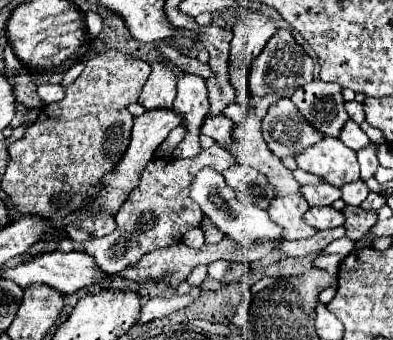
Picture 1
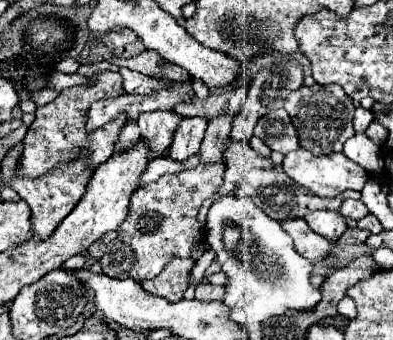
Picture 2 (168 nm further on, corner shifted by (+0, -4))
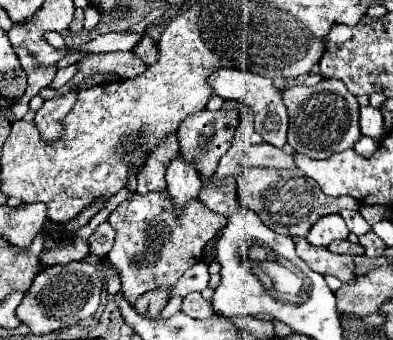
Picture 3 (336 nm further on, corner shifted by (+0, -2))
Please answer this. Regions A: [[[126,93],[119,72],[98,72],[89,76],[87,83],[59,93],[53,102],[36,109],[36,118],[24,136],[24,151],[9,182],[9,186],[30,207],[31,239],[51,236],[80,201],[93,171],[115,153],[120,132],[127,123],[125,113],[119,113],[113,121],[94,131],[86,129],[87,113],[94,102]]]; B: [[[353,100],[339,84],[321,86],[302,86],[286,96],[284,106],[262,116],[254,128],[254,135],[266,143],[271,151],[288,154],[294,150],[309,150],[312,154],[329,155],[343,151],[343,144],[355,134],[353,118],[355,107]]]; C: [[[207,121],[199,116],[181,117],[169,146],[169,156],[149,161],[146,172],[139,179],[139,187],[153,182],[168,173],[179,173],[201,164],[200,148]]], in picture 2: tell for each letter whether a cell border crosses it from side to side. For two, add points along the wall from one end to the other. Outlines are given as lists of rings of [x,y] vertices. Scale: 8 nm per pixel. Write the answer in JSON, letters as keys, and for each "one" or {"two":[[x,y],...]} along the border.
{"A":{"two":[[93,170],[82,158],[79,158],[64,164],[61,163],[39,176],[15,175]]},"B":{"two":[[283,107],[289,115],[301,146]]},"C":{"two":[[198,152],[182,161],[168,157]]}}

